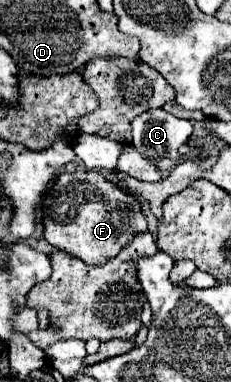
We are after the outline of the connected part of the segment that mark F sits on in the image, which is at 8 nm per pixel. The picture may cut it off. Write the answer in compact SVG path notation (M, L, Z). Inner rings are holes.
M74 171L62 173L52 189L46 191L42 203L44 215L44 239L94 267L110 257L116 257L122 247L128 245L130 237L148 231L148 219L142 211L142 203L132 195L110 183L98 171Z

